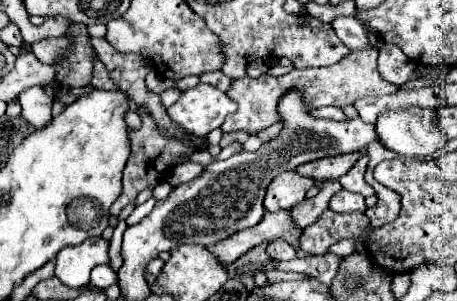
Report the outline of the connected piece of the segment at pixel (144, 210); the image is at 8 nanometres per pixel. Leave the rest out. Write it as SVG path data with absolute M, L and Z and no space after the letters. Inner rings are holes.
M150 198L148 202L144 202L144 204L136 206L136 208L134 208L134 212L126 218L126 224L128 224L128 226L132 226L132 224L140 222L140 220L142 220L142 218L144 218L152 208L154 208L154 204L156 204L156 200L154 200L154 198Z

